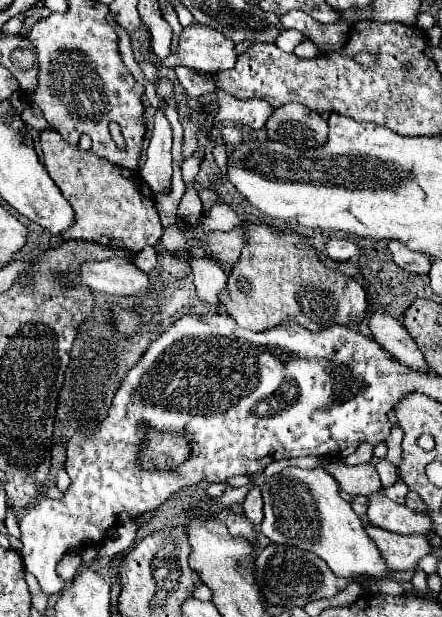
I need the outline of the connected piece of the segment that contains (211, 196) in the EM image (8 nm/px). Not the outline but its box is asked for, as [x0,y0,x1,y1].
[195,183,221,211]

